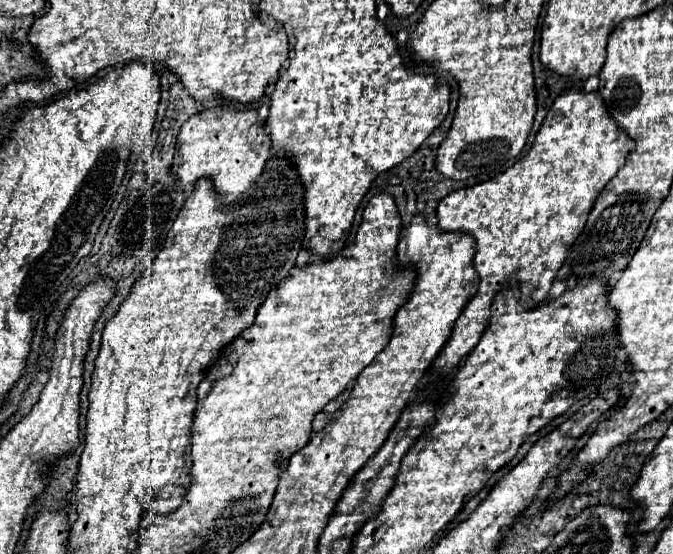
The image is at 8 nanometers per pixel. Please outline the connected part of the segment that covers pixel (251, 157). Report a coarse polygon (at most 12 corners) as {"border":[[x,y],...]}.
{"border":[[255,109],[181,127],[171,173],[225,207],[257,181],[269,137]]}

